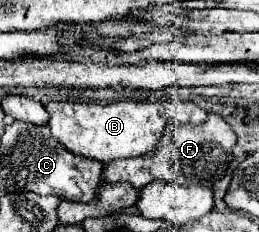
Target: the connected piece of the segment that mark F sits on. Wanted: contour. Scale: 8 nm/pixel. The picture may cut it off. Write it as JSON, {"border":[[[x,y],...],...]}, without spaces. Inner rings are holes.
{"border":[[[215,112],[207,114],[207,120],[203,124],[171,124],[167,126],[163,138],[157,142],[155,150],[151,154],[139,156],[139,158],[123,158],[115,160],[105,166],[103,180],[105,178],[119,178],[119,182],[129,182],[133,188],[143,188],[151,182],[173,182],[173,184],[199,184],[211,188],[215,182],[219,182],[231,160],[233,160],[233,146],[237,142],[237,136],[233,128],[227,124],[227,120]]]}

